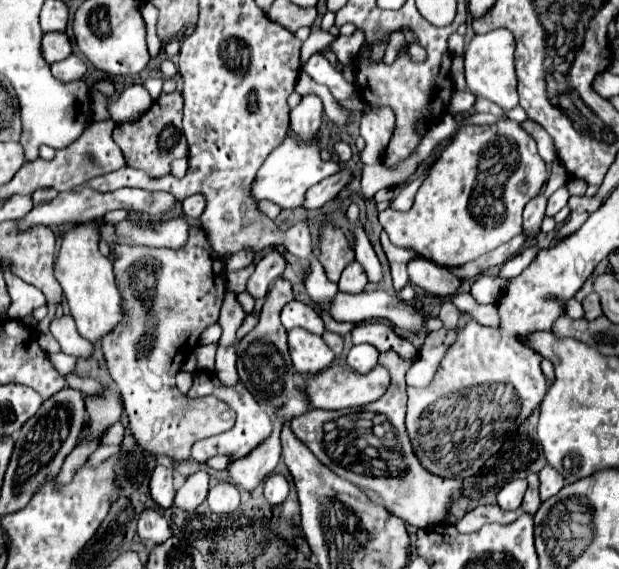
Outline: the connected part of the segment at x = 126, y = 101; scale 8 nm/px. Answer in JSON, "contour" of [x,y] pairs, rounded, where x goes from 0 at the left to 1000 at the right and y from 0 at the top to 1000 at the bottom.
{"contour":[[[220,148],[220,151],[207,151],[191,172],[184,172],[174,197],[187,218],[200,218],[200,214],[223,211],[229,200],[242,193],[246,183],[249,176],[242,162],[233,151]]]}

